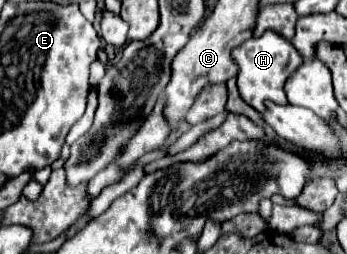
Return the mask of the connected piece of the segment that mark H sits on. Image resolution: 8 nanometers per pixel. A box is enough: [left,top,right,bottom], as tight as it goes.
[231,30,301,112]

